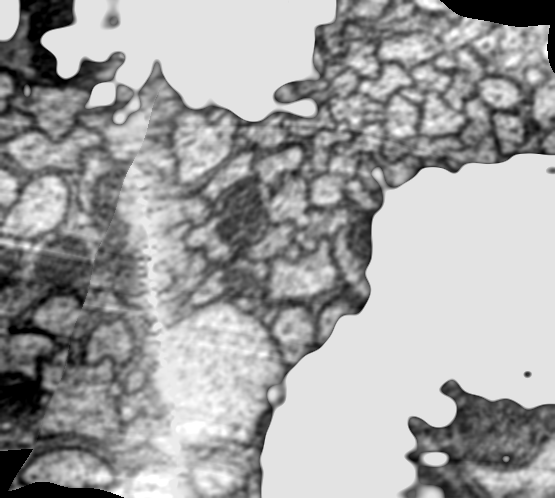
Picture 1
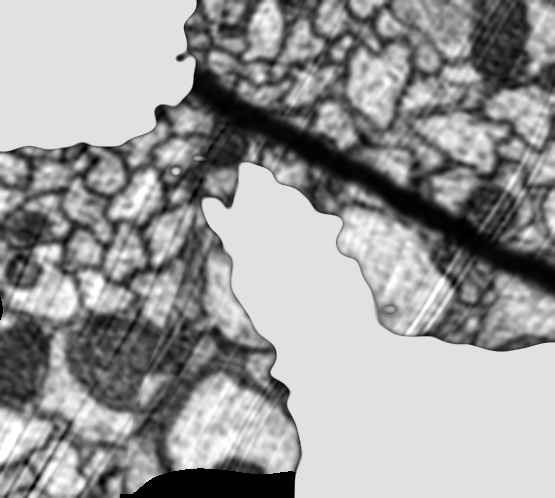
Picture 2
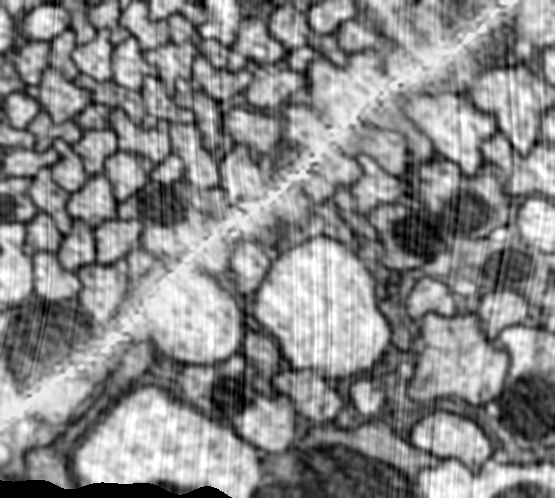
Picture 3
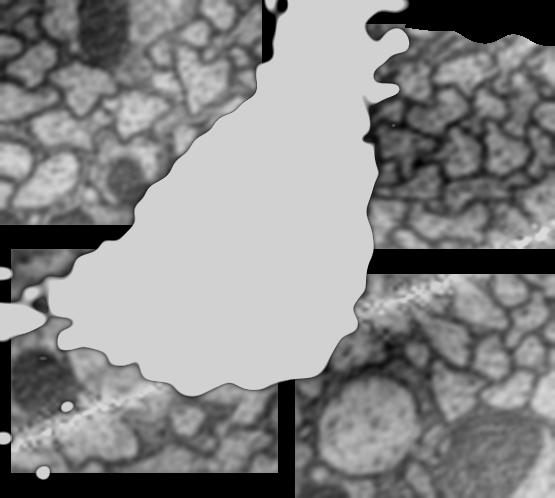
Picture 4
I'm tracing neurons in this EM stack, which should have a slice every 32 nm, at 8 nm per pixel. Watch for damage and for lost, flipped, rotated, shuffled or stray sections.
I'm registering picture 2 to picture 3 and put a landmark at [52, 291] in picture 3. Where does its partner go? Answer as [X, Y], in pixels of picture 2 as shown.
[105, 305]

